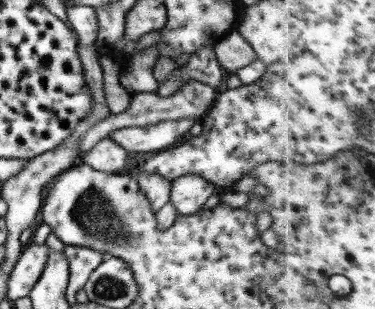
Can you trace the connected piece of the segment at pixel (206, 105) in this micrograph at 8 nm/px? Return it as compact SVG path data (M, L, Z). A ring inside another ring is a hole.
M190 81L180 87L174 94L163 97L156 92L145 92L133 94L130 105L124 113L110 113L104 121L99 122L86 132L80 140L80 148L77 152L78 158L82 158L85 152L91 150L96 143L104 139L106 135L114 130L126 127L146 127L154 125L161 121L178 121L182 119L194 119L200 121L212 108L214 101L217 99L218 91L213 86L208 86L203 82Z

